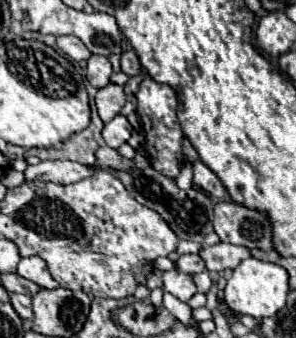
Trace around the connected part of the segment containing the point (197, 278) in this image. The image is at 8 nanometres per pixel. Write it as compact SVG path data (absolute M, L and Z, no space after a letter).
M203 271L203 273L193 275L193 281L195 281L195 285L197 285L197 291L201 291L201 293L207 293L209 287L211 287L211 283L213 283L209 271Z

